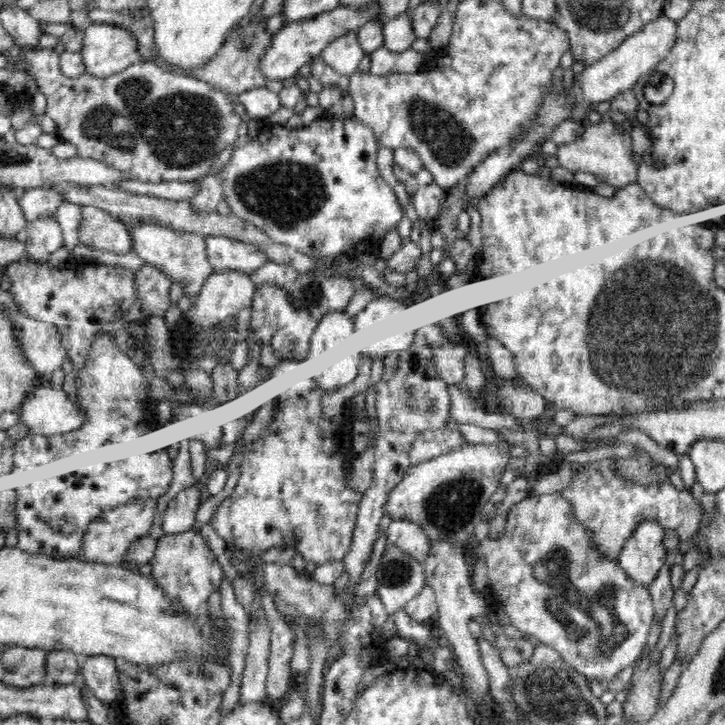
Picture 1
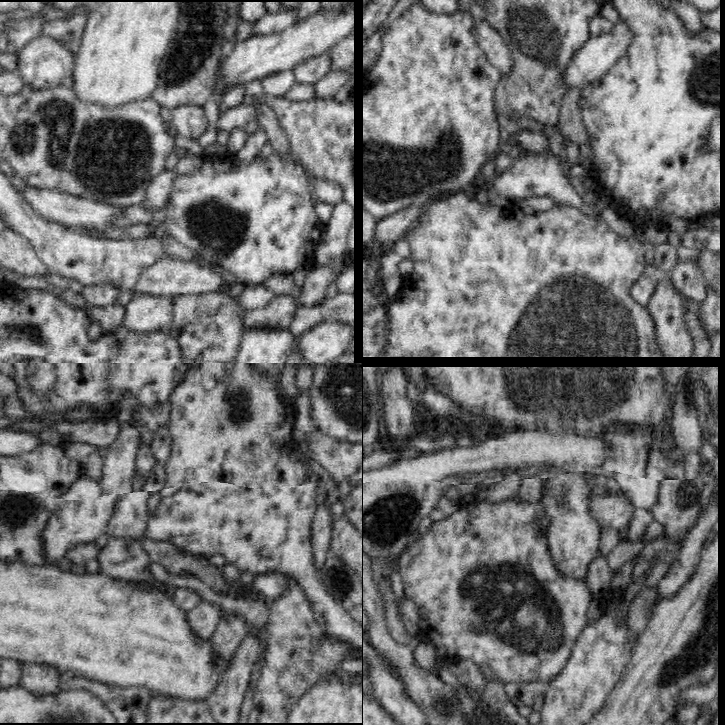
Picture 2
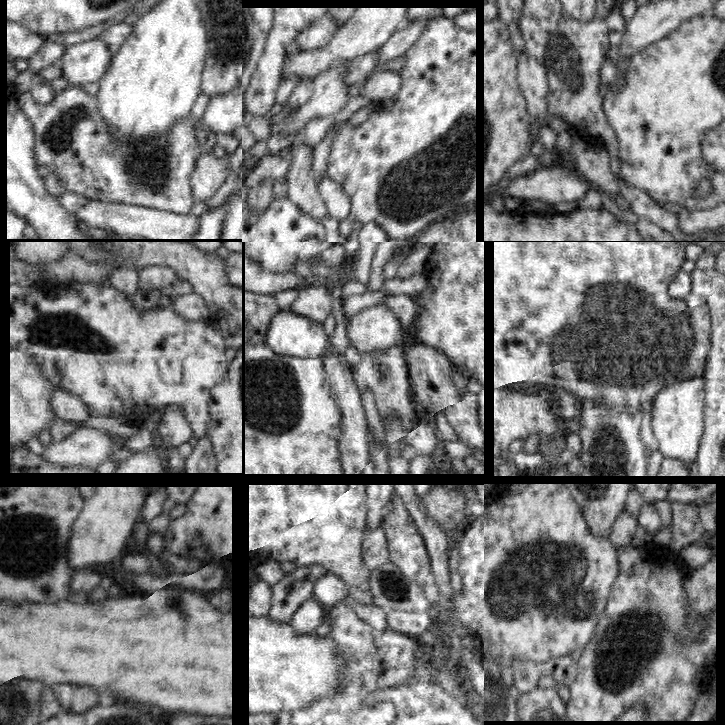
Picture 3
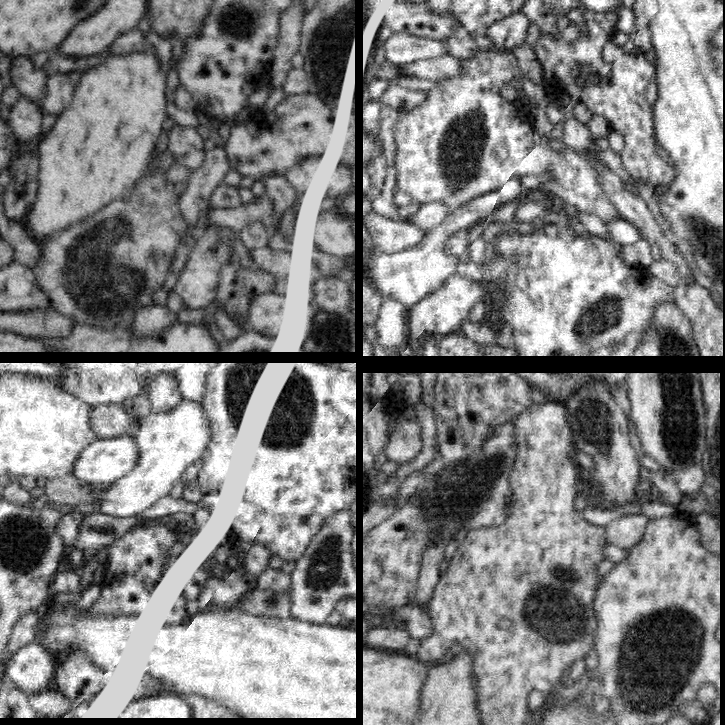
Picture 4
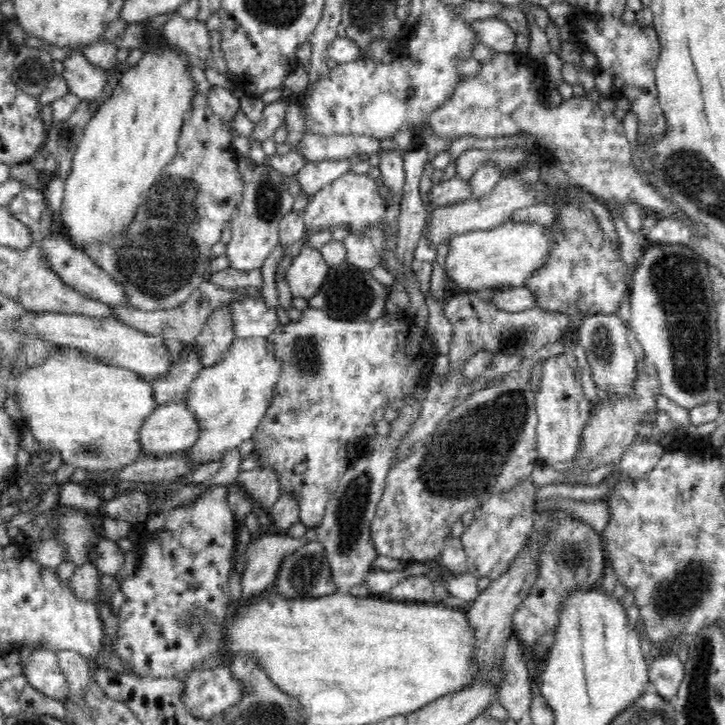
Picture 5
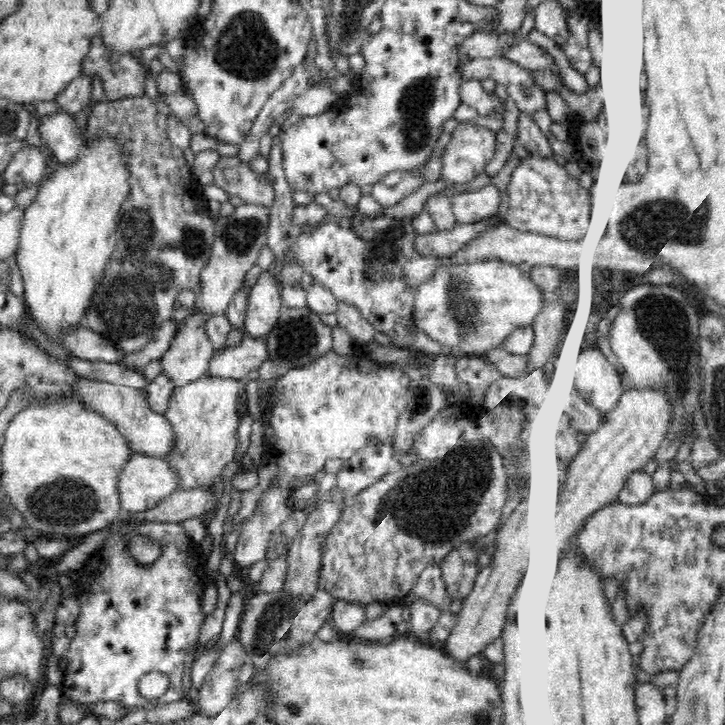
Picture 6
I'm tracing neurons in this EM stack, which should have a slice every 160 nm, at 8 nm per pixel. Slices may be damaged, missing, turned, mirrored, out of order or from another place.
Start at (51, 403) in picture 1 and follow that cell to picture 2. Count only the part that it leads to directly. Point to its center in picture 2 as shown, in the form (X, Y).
(1, 442)

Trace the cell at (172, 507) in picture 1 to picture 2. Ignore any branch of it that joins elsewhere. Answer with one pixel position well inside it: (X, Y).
(130, 520)

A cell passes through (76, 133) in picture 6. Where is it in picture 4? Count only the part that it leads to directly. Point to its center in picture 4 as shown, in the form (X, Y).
(31, 82)

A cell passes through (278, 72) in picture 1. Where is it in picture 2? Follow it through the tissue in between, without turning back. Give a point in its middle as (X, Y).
(262, 55)

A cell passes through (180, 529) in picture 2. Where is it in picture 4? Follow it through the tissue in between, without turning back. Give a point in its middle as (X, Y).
(297, 428)

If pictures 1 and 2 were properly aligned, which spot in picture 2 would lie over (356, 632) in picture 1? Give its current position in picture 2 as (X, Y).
(292, 628)

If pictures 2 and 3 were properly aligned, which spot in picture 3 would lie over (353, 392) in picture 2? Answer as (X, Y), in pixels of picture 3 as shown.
(383, 388)

